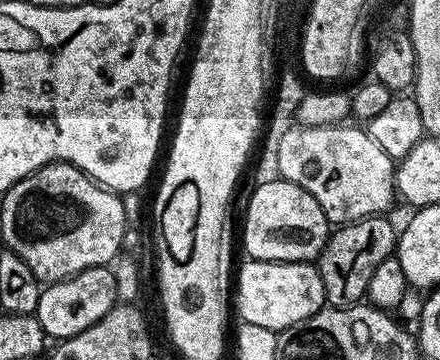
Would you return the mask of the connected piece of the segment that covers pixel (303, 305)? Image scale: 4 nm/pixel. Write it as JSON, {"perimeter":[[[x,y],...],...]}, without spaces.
{"perimeter":[[[243,260],[238,269],[238,313],[248,325],[281,331],[316,315],[326,305],[317,264],[308,261]]]}

